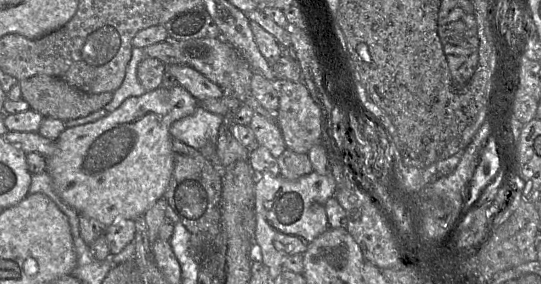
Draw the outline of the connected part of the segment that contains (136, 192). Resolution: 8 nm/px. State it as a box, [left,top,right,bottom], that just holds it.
[46,87,198,226]

